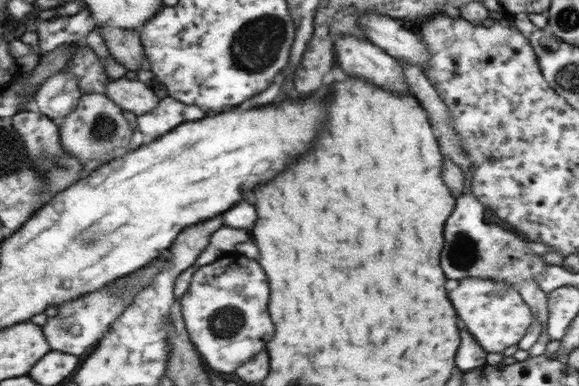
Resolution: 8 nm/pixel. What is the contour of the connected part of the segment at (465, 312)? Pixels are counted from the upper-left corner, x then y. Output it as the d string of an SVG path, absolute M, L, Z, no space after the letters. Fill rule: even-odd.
M465 278L465 280L459 282L459 286L455 290L449 292L449 298L453 298L453 306L457 306L457 314L461 314L461 322L467 328L467 332L477 340L477 344L486 353L501 353L507 346L517 344L523 338L523 334L529 328L529 324L531 324L529 307L523 302L514 286L504 284L503 282L494 282L493 280L483 278Z

